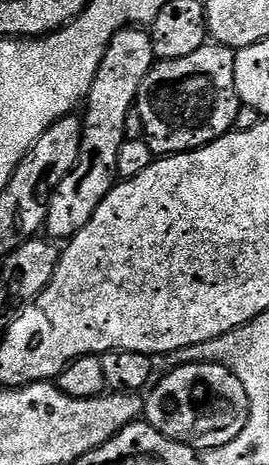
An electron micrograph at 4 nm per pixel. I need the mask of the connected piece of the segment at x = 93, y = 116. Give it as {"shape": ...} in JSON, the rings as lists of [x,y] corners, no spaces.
{"shape":[[[145,27],[121,28],[112,42],[108,42],[100,70],[96,70],[96,78],[84,101],[86,112],[82,116],[82,141],[76,166],[68,170],[64,182],[60,182],[60,186],[56,186],[56,190],[50,194],[44,225],[47,237],[58,242],[69,241],[71,236],[88,226],[92,214],[96,214],[96,206],[100,206],[100,202],[104,202],[106,195],[113,190],[119,179],[116,158],[120,158],[120,146],[127,139],[124,118],[135,111],[140,86],[154,69],[155,63],[150,33]]]}

